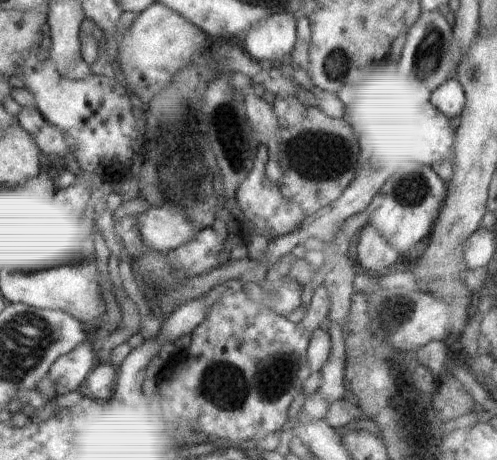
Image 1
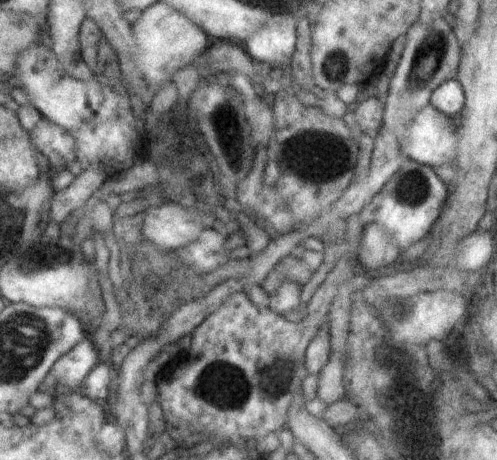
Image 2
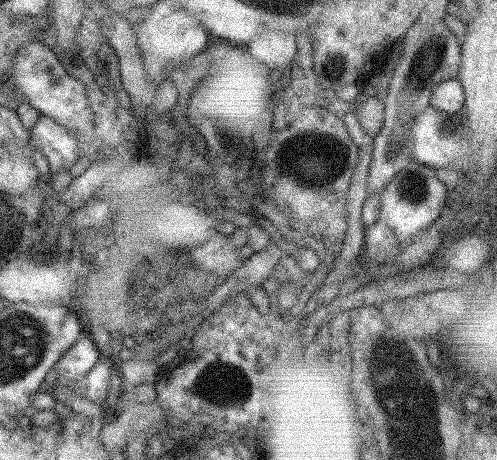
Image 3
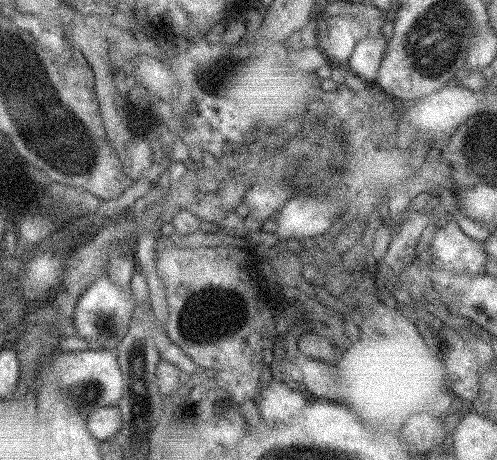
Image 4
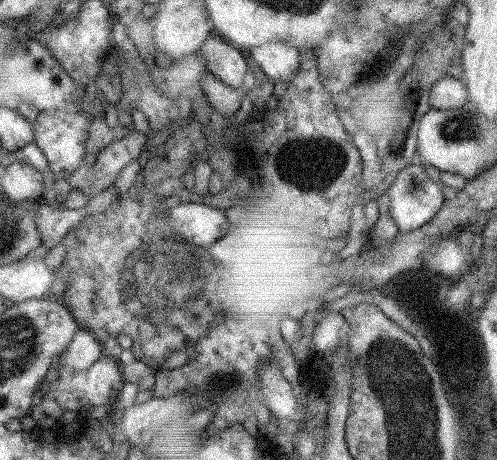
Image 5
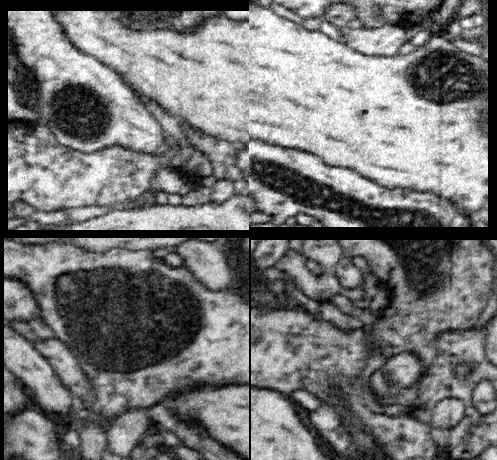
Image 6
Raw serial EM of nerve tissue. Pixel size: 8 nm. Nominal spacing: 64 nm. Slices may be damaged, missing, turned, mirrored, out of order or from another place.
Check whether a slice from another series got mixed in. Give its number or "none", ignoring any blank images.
6

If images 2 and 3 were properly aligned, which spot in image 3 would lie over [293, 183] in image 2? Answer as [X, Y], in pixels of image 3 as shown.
[293, 183]

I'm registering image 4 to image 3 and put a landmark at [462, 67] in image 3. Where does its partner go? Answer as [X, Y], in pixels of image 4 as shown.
[100, 454]

